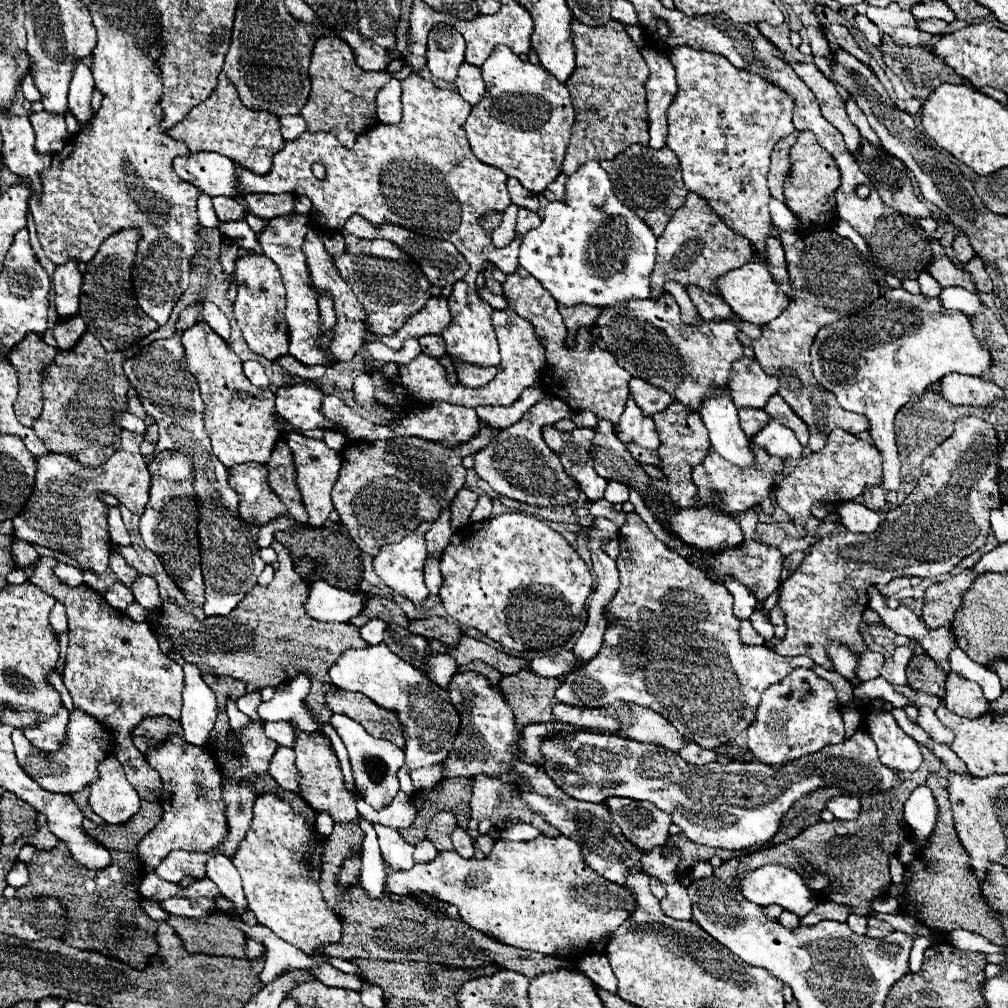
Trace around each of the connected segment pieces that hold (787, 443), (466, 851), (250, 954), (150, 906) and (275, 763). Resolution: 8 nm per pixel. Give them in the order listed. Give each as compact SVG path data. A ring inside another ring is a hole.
M769 420L769 424L757 432L753 438L751 438L757 446L765 448L769 454L773 456L779 456L783 460L789 460L789 458L801 458L801 444L795 436L795 432L791 428L785 428L783 424L779 424L777 420Z
M455 828L453 834L451 834L451 840L453 840L453 846L455 850L463 856L463 858L473 858L473 840L471 836L463 830L463 828Z
M247 940L247 944L245 944L245 958L247 958L247 960L261 958L263 952L265 952L265 946L263 946L263 944L259 944L259 942L255 942L255 940Z
M143 900L143 902L141 902L141 906L143 906L143 910L145 910L153 920L157 920L157 922L163 922L163 920L167 920L167 918L169 918L169 912L165 912L165 910L161 908L161 904L159 904L159 902Z
M277 748L269 772L281 790L299 794L299 772L295 768L295 752L291 748Z

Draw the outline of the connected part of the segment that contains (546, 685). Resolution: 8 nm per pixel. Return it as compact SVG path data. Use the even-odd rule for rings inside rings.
M523 670L515 676L503 676L499 690L505 702L515 714L519 728L533 722L553 722L553 706L559 704L555 690L559 688L557 678L541 678L531 670Z

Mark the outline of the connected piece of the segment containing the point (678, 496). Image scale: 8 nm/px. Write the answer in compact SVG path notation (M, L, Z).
M681 402L671 404L665 412L653 416L655 422L655 430L661 438L661 446L657 448L659 456L661 456L661 470L663 474L669 478L669 482L655 482L657 488L665 490L673 500L677 500L683 508L687 506L699 506L695 500L695 484L691 480L691 470L693 466L701 464L701 460L707 456L707 450L711 446L709 436L707 436L707 428L701 422L699 412L689 412L689 408Z

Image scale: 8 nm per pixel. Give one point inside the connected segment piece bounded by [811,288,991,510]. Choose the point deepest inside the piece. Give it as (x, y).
(886, 355)

